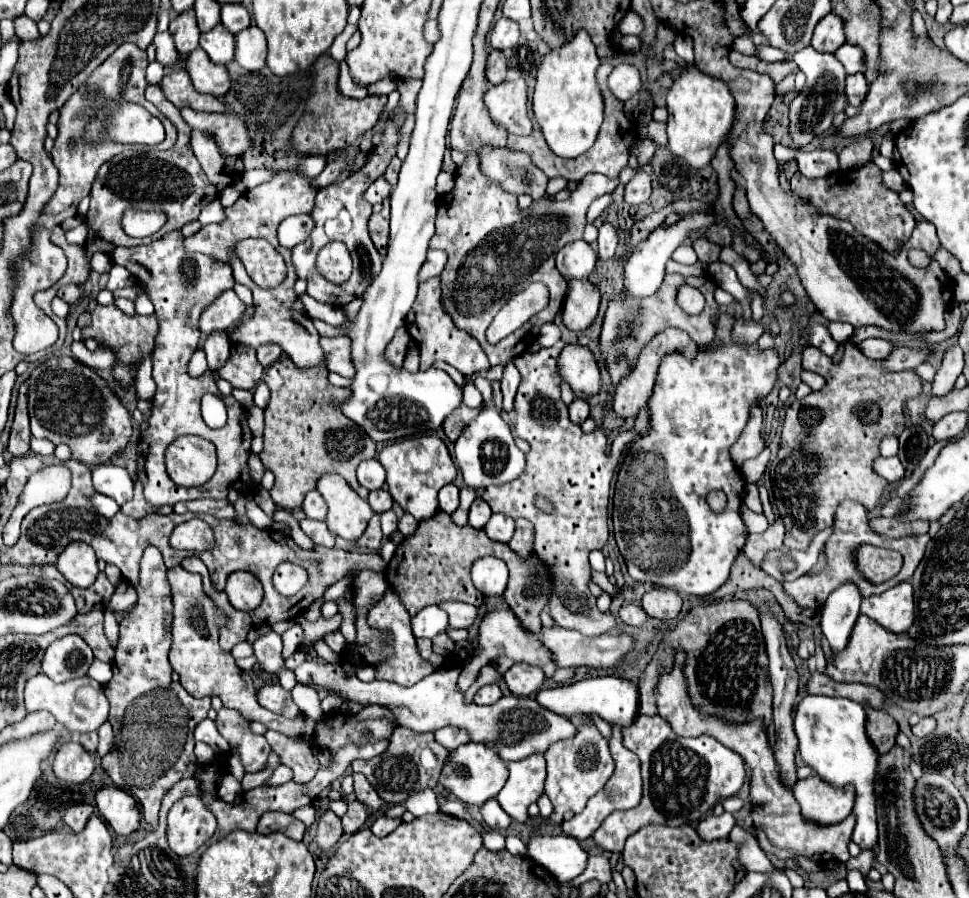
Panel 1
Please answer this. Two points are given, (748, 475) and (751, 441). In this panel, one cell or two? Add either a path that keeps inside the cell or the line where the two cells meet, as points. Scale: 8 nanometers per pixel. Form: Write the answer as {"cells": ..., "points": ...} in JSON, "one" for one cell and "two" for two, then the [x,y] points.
{"cells":"two","points":[[740,467],[746,460],[755,458],[767,447]]}

